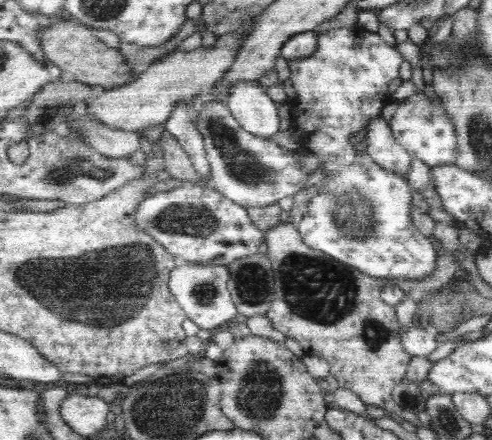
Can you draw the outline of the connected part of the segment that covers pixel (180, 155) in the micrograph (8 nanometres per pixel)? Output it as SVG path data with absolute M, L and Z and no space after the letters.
M164 131L159 140L161 140L161 149L165 152L165 170L173 176L173 179L191 184L202 179L202 176L190 163L188 154L182 149L175 137Z

